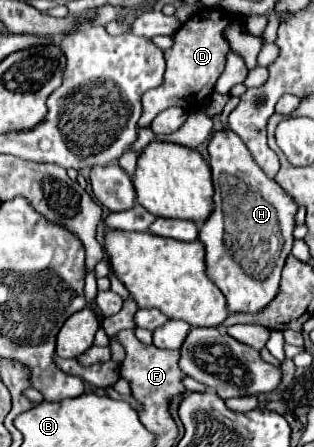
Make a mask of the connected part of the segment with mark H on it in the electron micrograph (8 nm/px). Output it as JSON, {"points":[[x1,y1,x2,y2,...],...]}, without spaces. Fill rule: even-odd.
{"points":[[217,133,209,141,209,167,213,173,213,185,215,185,215,209,211,217,199,227,199,239,205,245,205,259,207,259,207,275,217,283,221,293,227,299,229,313,255,313,261,311,261,307,267,307,271,299,275,299,279,291,279,279,285,259,291,253,293,247,293,229,295,229,295,213,297,203,289,195,285,195,283,187,273,177,267,177,267,191,257,191,261,187,261,175,259,165,251,159,251,151,247,151,247,145,239,139,235,133],[235,233,235,245,241,239,243,251,233,253,233,235]]}

